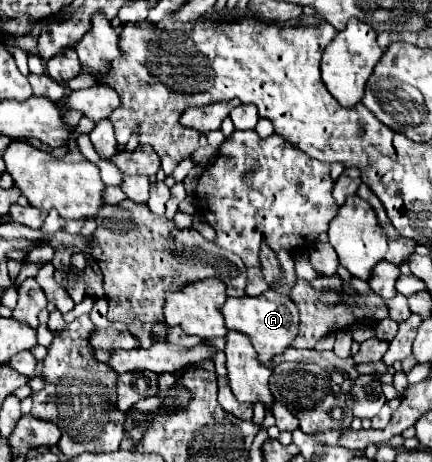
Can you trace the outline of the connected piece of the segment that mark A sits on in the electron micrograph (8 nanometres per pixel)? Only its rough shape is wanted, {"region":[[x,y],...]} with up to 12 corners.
{"region":[[273,288],[227,298],[229,330],[269,364],[297,336],[297,306]]}

